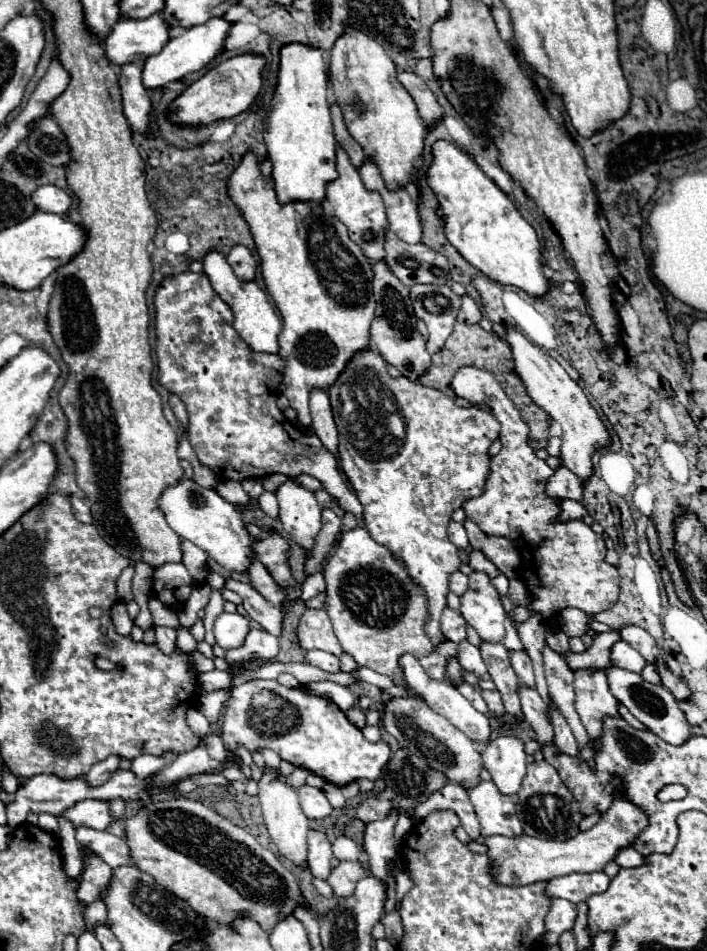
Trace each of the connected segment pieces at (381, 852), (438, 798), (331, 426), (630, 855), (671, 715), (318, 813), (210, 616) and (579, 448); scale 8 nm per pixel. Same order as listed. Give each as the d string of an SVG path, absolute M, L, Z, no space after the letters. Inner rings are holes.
M398 814L386 816L386 820L371 822L366 825L364 833L364 848L370 856L370 872L384 882L388 888L388 874L386 874L386 860L400 858L400 842L394 840L392 828L398 820Z
M448 784L442 790L434 792L424 804L420 804L410 816L420 816L426 818L430 812L454 812L460 818L462 828L468 832L472 840L480 838L480 824L474 814L474 808L468 800L468 794L462 786L458 784Z
M322 388L310 392L310 412L312 412L312 430L322 440L322 444L336 454L338 450L338 430L332 418L328 394Z
M622 848L622 852L618 852L614 862L622 868L634 868L634 866L644 864L644 856L638 854L634 848Z
M616 666L604 668L608 686L612 696L618 698L620 704L624 704L642 724L646 724L648 730L652 730L656 736L666 740L668 744L684 744L690 738L690 724L684 716L684 712L678 708L676 698L662 686L662 684L650 684L636 672L626 672Z
M304 784L304 786L298 788L298 794L300 794L302 810L304 810L304 814L306 814L308 818L320 820L320 818L324 818L324 816L328 816L328 814L332 812L332 806L328 804L328 800L326 800L326 796L322 794L322 790Z
M212 590L210 594L210 600L208 600L208 606L204 608L206 616L204 616L204 626L206 626L206 642L208 644L214 644L214 634L212 634L212 624L214 624L214 618L222 612L222 596L220 596L220 590Z
M506 326L504 330L506 330L506 342L512 348L514 374L524 382L528 396L542 410L546 410L552 420L556 420L562 426L562 448L560 448L562 466L570 468L582 480L590 478L592 476L592 452L598 446L610 444L610 436L608 436L602 420L598 418L596 410L590 406L582 388L566 374L566 370L552 356L548 356L548 352L544 348L532 344L514 326Z

